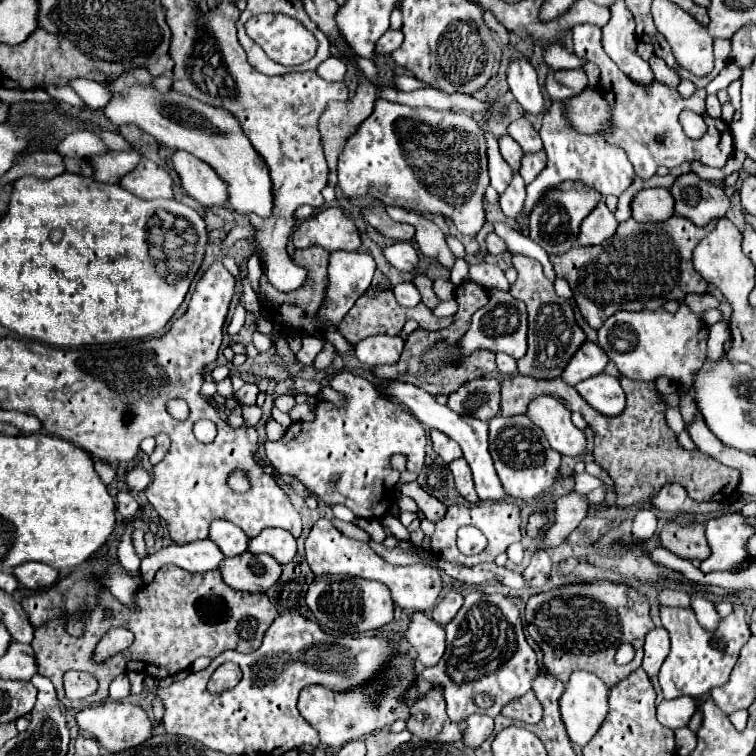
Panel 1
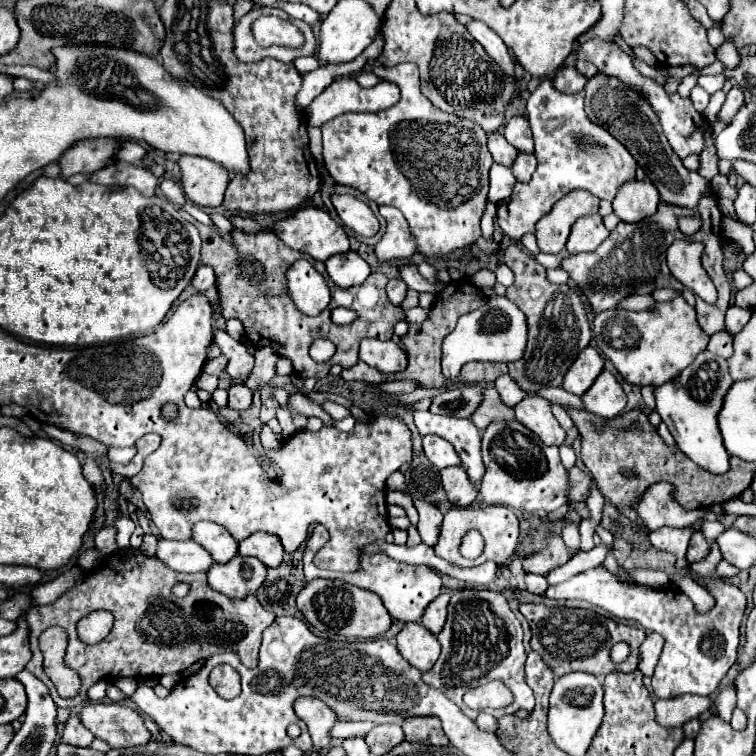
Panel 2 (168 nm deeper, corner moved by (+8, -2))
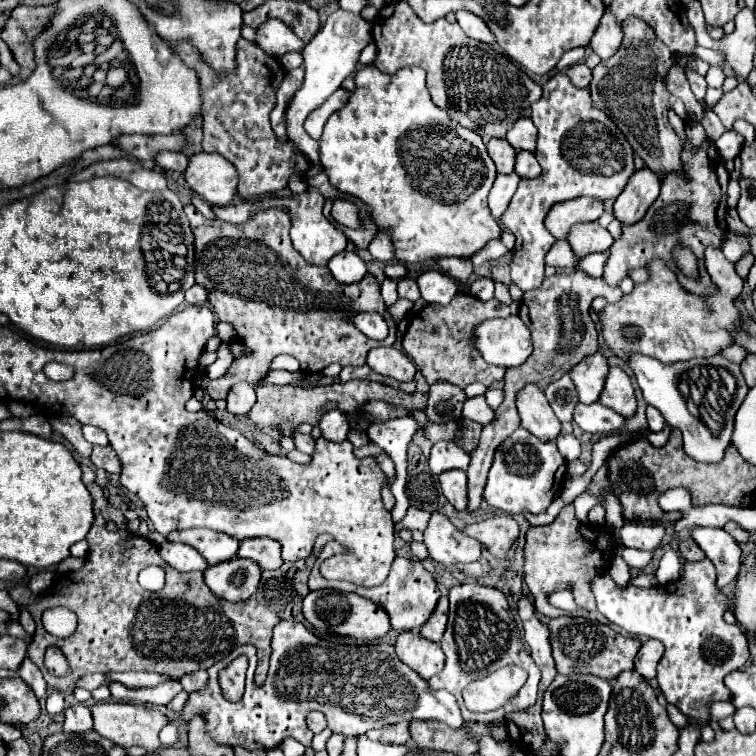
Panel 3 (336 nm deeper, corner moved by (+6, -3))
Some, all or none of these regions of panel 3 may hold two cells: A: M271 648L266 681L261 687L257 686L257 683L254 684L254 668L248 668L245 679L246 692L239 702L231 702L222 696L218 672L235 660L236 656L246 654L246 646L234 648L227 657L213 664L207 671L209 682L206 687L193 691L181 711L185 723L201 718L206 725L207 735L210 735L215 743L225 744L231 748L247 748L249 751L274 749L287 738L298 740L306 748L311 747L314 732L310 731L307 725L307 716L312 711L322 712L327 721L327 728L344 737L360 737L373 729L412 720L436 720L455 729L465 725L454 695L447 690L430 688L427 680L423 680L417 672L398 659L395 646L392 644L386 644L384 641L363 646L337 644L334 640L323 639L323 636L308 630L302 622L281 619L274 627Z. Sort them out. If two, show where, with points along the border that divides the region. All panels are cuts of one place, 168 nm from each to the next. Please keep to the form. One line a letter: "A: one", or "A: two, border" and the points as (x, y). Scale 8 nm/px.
A: one

